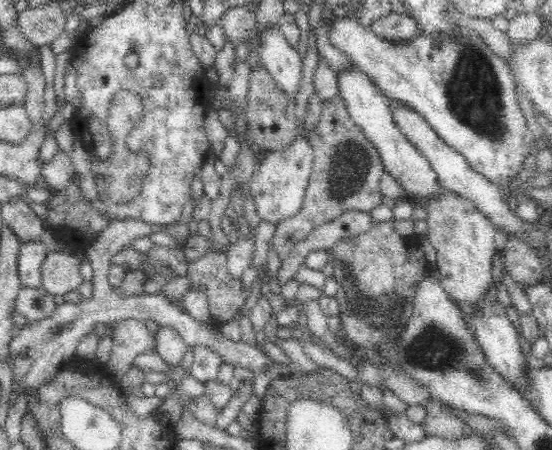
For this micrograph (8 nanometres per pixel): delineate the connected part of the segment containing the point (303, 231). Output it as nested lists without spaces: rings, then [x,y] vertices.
[[[336,94],[322,104],[320,121],[310,130],[310,147],[313,164],[300,209],[275,225],[272,243],[281,261],[286,261],[290,251],[306,239],[317,227],[340,217],[348,210],[370,212],[382,205],[380,179],[386,172],[382,158],[374,144],[354,124],[345,101]]]

